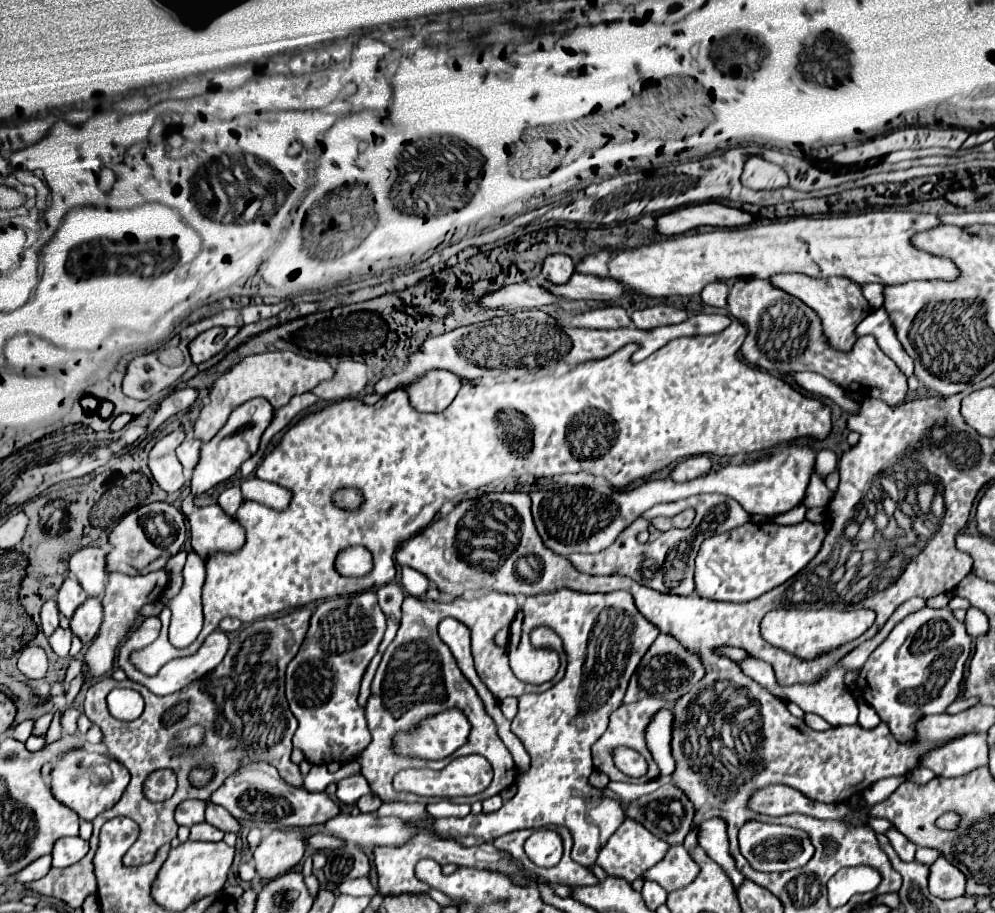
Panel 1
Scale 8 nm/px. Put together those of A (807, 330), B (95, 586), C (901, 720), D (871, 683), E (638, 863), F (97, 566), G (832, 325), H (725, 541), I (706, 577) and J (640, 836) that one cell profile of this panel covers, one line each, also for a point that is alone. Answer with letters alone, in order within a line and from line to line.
A
B F
C D
E J
G
H I

